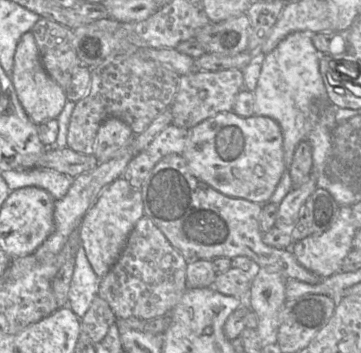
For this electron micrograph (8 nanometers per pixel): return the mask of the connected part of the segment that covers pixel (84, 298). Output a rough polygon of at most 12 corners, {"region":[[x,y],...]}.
{"region":[[80,247],[68,306],[80,319],[98,295],[100,278]]}

